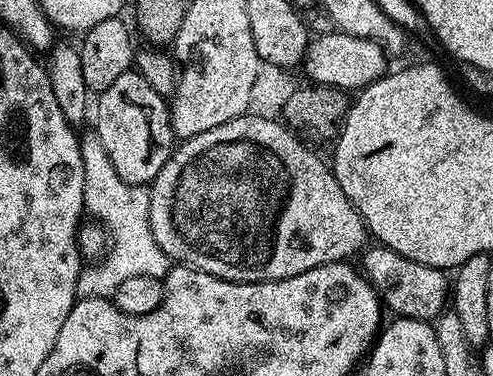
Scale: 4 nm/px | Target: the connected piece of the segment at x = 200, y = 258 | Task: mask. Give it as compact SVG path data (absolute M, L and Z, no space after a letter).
M252 116L230 119L230 123L222 123L222 127L210 127L210 131L202 131L202 135L181 140L173 148L171 159L150 183L150 231L154 231L158 247L162 247L162 251L173 262L200 269L203 273L227 281L281 281L302 275L302 271L310 271L319 265L329 265L331 261L347 262L350 259L348 257L356 252L359 254L370 241L368 226L350 199L346 199L346 191L338 187L338 179L332 173L331 164L325 158L323 161L314 150L307 149L303 145L305 142L283 120L271 121L268 117Z

